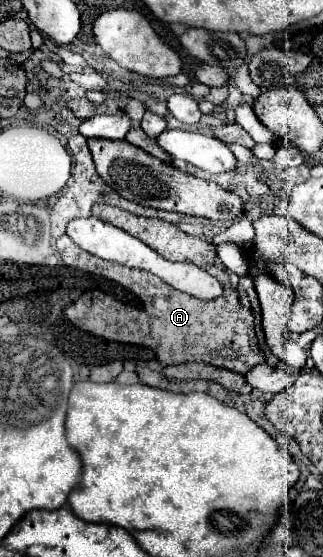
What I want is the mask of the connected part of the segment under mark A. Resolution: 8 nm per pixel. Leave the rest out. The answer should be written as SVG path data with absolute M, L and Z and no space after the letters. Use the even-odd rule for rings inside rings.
M68 235L58 239L58 251L64 263L72 269L82 269L86 273L102 275L110 281L120 283L138 297L138 305L122 303L98 289L86 291L76 303L66 310L67 319L74 325L108 341L118 341L132 345L150 347L156 351L162 365L178 365L186 361L202 361L214 367L222 367L240 375L246 375L254 365L264 361L264 353L256 343L254 333L254 315L250 309L244 309L238 299L238 291L230 285L230 277L222 265L212 265L212 275L222 283L224 293L212 301L200 301L188 293L180 293L166 285L164 281L148 275L140 269L130 269L118 263L104 261L82 251ZM132 309L144 309L146 317L132 317Z

